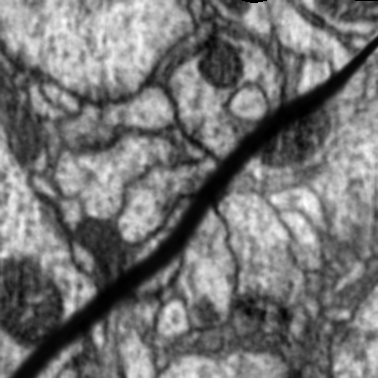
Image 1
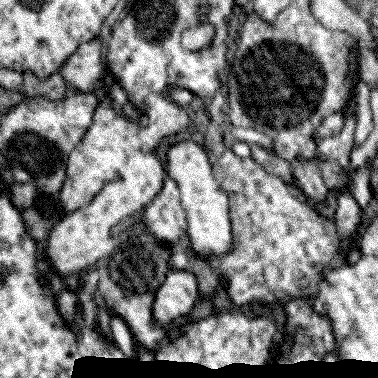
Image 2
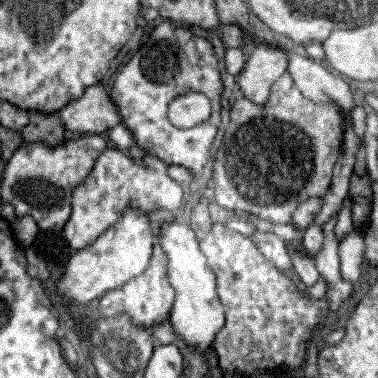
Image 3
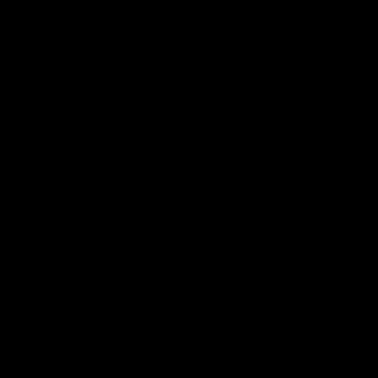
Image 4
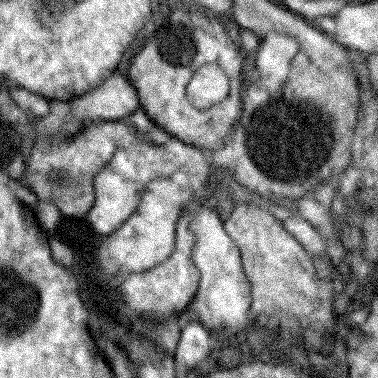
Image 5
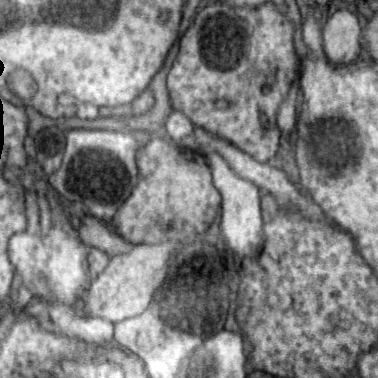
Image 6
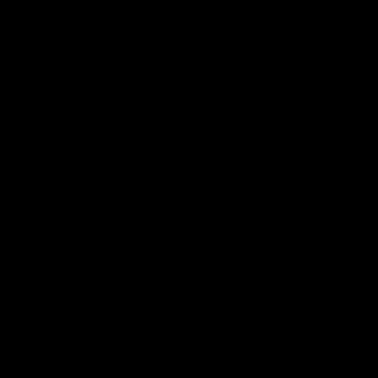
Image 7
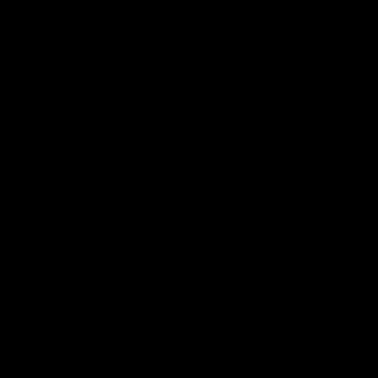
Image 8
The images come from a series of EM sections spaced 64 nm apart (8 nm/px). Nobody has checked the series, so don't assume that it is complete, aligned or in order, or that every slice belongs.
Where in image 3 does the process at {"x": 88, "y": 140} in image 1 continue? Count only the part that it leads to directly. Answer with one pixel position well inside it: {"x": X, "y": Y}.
{"x": 44, "y": 128}

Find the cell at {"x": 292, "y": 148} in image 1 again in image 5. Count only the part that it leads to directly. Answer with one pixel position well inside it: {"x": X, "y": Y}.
{"x": 287, "y": 140}

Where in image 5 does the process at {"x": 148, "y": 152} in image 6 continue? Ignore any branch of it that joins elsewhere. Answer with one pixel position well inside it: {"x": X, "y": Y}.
{"x": 118, "y": 187}

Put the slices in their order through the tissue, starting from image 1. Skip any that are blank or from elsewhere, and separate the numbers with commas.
1, 5, 3, 2, 6

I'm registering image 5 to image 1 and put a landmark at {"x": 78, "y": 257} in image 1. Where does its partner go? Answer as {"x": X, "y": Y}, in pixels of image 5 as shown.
{"x": 56, "y": 254}

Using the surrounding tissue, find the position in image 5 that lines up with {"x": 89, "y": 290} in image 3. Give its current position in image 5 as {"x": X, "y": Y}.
{"x": 115, "y": 275}

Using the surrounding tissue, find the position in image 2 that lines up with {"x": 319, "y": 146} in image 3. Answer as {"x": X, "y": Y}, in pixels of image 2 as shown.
{"x": 329, "y": 70}

